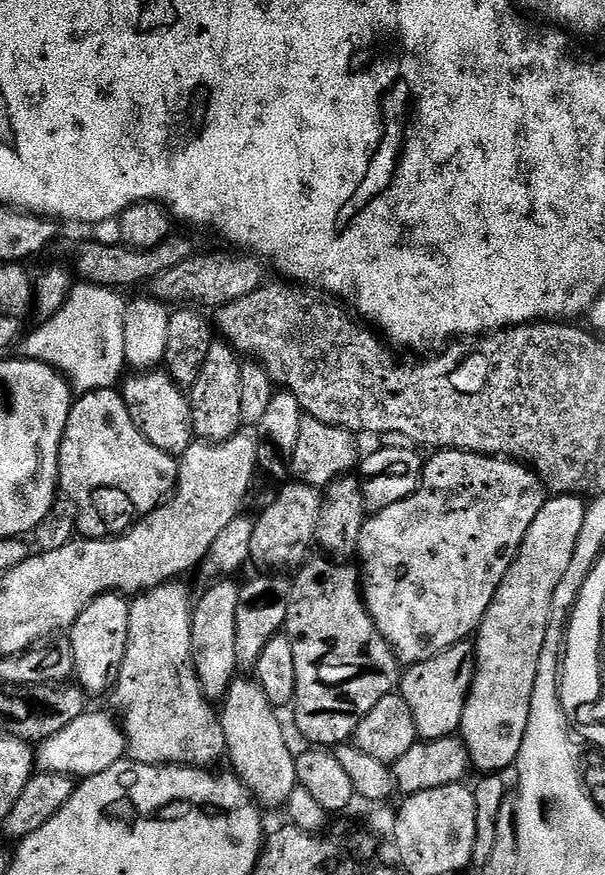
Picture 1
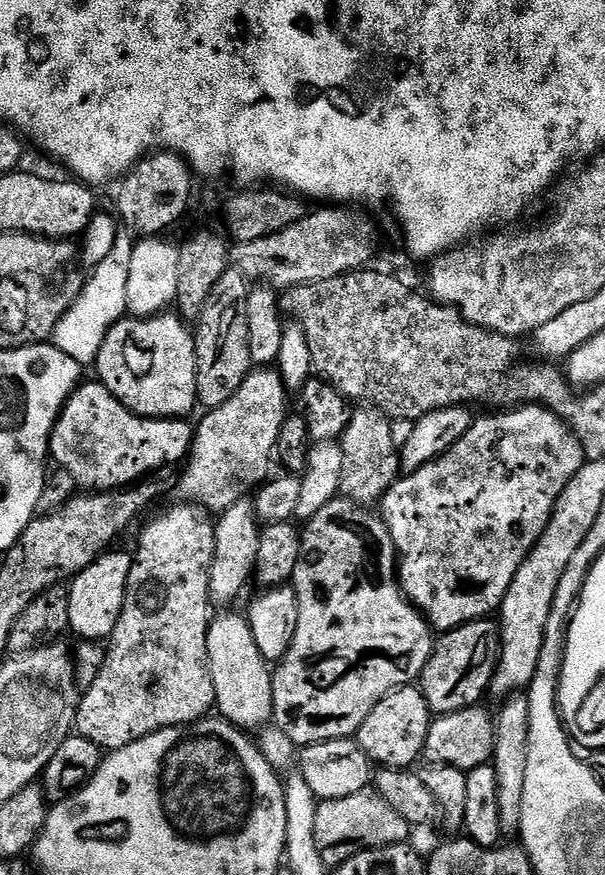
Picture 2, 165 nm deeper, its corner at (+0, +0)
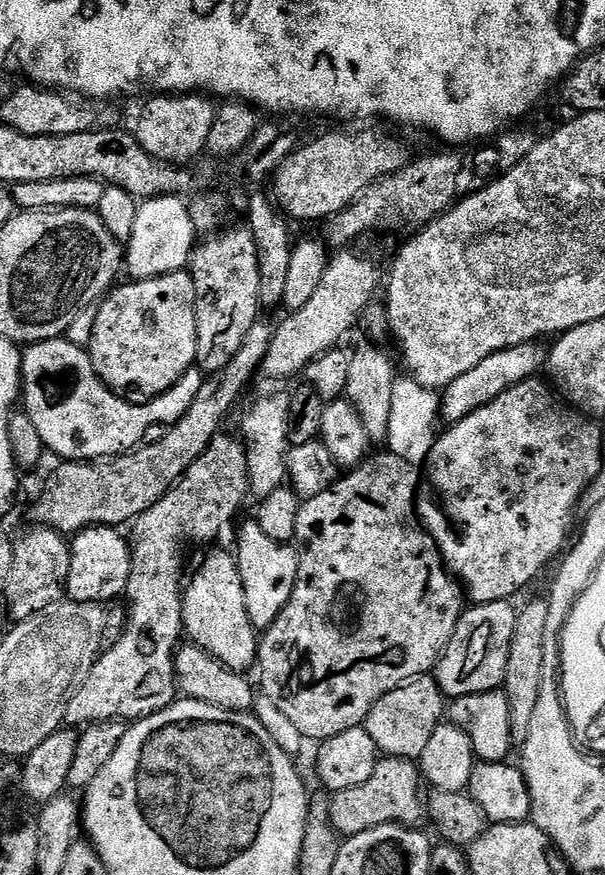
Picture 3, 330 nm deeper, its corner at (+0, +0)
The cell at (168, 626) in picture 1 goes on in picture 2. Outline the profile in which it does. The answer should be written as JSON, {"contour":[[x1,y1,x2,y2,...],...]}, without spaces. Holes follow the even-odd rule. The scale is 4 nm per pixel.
{"contour":[[179,502,173,508,165,510,161,516,156,516,149,522,144,533,140,536,140,545,132,556,132,569,128,575,128,585,126,586,126,598,122,606,122,614,118,618,118,626,114,626,110,639,106,644,104,654,104,665,102,670,98,670,98,678,94,678,94,686,83,689,80,697,80,704,76,708,75,731,79,735,90,738,102,750,115,750,122,746,130,746,130,742,138,742,150,734,154,734,163,728,178,728,195,724,197,720,205,715,204,712,210,708,210,701,213,699,210,687,212,679,208,673,208,661,204,659,208,655,208,625,210,623,210,572,211,564,215,556,215,532,216,525,209,509,195,502],[128,656,148,656,145,660,128,660]]}

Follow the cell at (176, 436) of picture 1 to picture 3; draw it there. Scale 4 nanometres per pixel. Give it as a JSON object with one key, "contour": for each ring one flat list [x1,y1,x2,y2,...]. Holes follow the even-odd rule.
{"contour":[[191,271,168,273,149,280,135,280,113,287,99,301,94,318,94,334,86,346,94,370,102,383,117,393,141,392,144,398,170,390,196,362,196,287]]}

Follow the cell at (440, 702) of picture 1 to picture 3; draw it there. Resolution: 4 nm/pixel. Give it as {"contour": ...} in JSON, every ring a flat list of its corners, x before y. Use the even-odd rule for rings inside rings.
{"contour":[[506,600,478,604,460,613,460,621,434,669,436,684,445,697,495,692,506,678,510,642,514,638,517,609]]}

